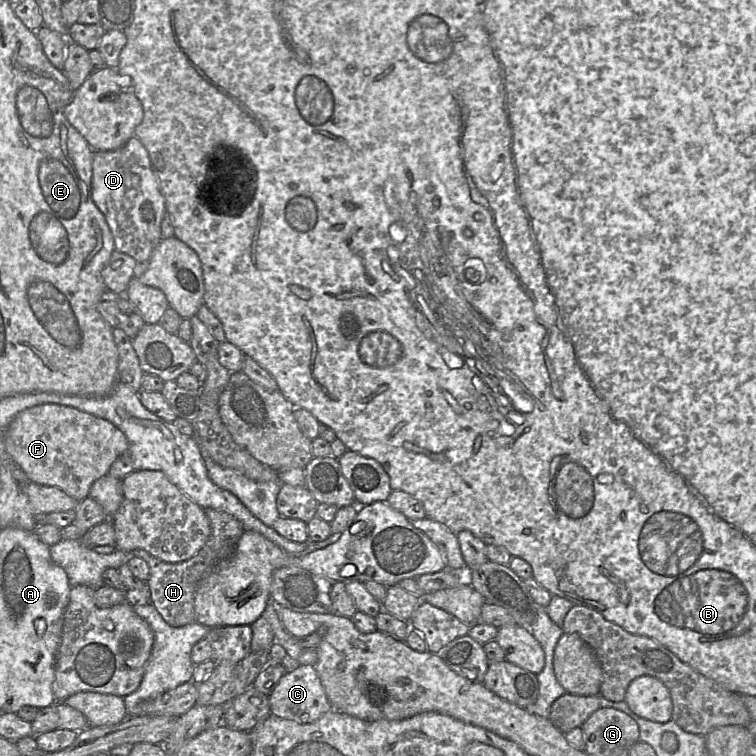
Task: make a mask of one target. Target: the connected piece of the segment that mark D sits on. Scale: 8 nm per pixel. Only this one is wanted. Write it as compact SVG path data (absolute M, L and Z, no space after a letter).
M133 136L122 147L112 151L95 151L92 162L91 198L102 212L114 238L117 251L146 264L162 239L161 223L166 214L165 200L151 166L150 156L140 140Z

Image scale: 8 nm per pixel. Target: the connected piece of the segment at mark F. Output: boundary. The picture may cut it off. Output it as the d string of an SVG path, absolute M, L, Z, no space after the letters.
M40 404L18 413L4 433L12 461L36 484L60 488L78 502L89 496L94 481L106 475L121 454L128 452L125 434L110 421L60 404Z

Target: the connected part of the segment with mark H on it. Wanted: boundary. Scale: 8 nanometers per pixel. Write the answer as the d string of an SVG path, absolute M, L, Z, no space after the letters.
M213 508L204 509L210 522L211 533L205 545L190 559L179 563L162 561L143 549L135 549L129 555L142 558L147 562L150 575L147 585L151 592L152 603L163 619L173 627L196 622L194 599L199 581L219 562L230 557L236 544L245 531L242 523L233 515Z

